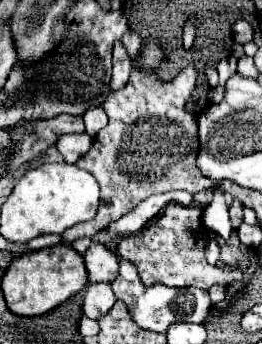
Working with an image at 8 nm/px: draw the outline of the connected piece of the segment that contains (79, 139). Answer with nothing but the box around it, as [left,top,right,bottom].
[57,134,93,164]

